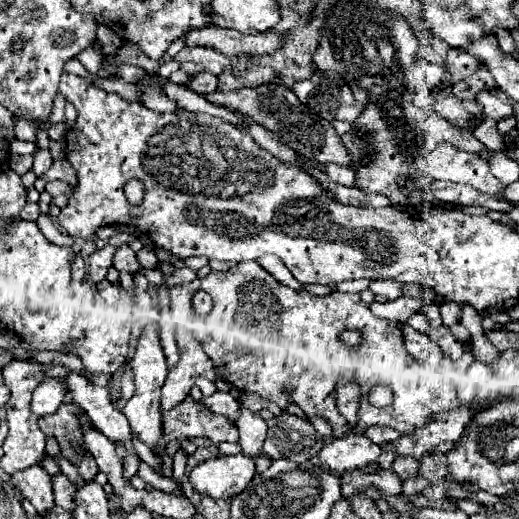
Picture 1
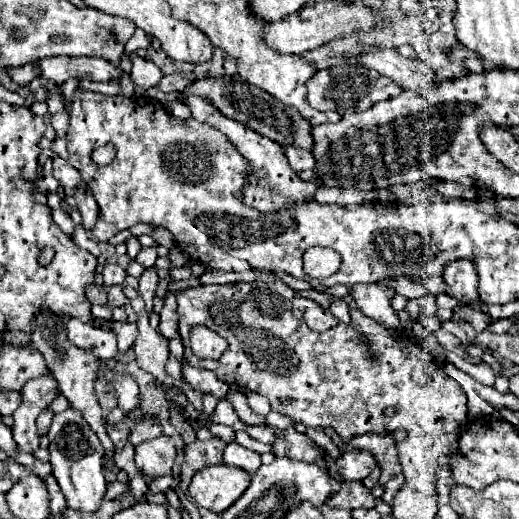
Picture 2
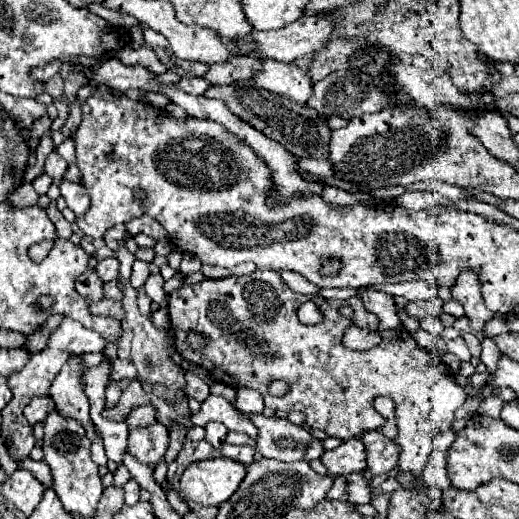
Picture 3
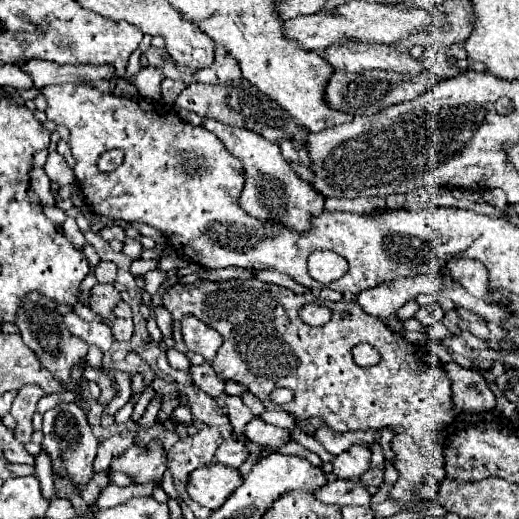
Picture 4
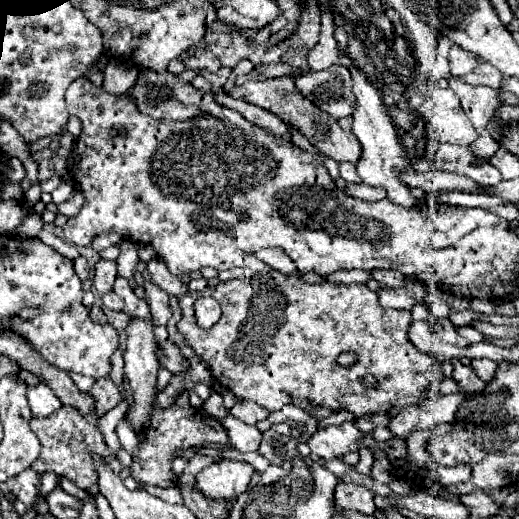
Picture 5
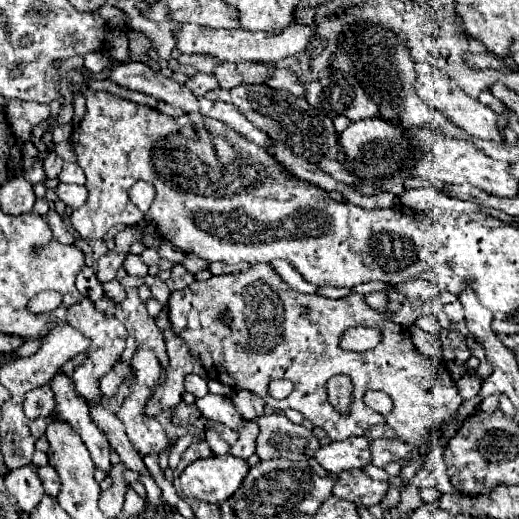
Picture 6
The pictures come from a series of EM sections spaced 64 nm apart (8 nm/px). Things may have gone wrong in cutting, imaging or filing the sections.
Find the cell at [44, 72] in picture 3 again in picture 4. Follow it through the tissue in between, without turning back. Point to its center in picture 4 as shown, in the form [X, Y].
[7, 75]

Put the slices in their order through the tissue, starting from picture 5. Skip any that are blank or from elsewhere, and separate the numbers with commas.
5, 1, 6, 3, 2, 4

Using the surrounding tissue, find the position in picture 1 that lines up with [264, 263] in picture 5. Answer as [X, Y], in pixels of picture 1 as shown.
[258, 271]

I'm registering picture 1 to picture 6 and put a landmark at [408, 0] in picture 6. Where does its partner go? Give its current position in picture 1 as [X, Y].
[401, 0]

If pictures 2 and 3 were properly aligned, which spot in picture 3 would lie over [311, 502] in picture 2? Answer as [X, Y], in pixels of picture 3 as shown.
[304, 498]

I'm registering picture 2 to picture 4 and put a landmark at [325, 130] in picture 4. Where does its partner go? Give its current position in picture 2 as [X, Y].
[318, 126]

